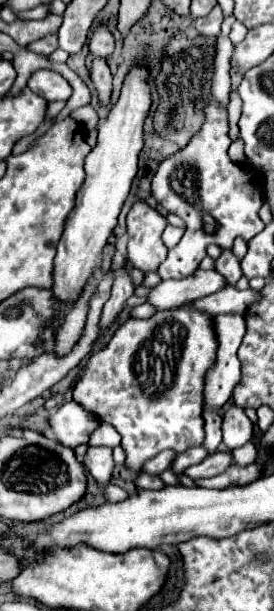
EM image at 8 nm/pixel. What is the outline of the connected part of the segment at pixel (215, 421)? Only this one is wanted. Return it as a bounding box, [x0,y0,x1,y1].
[203,409,223,453]

